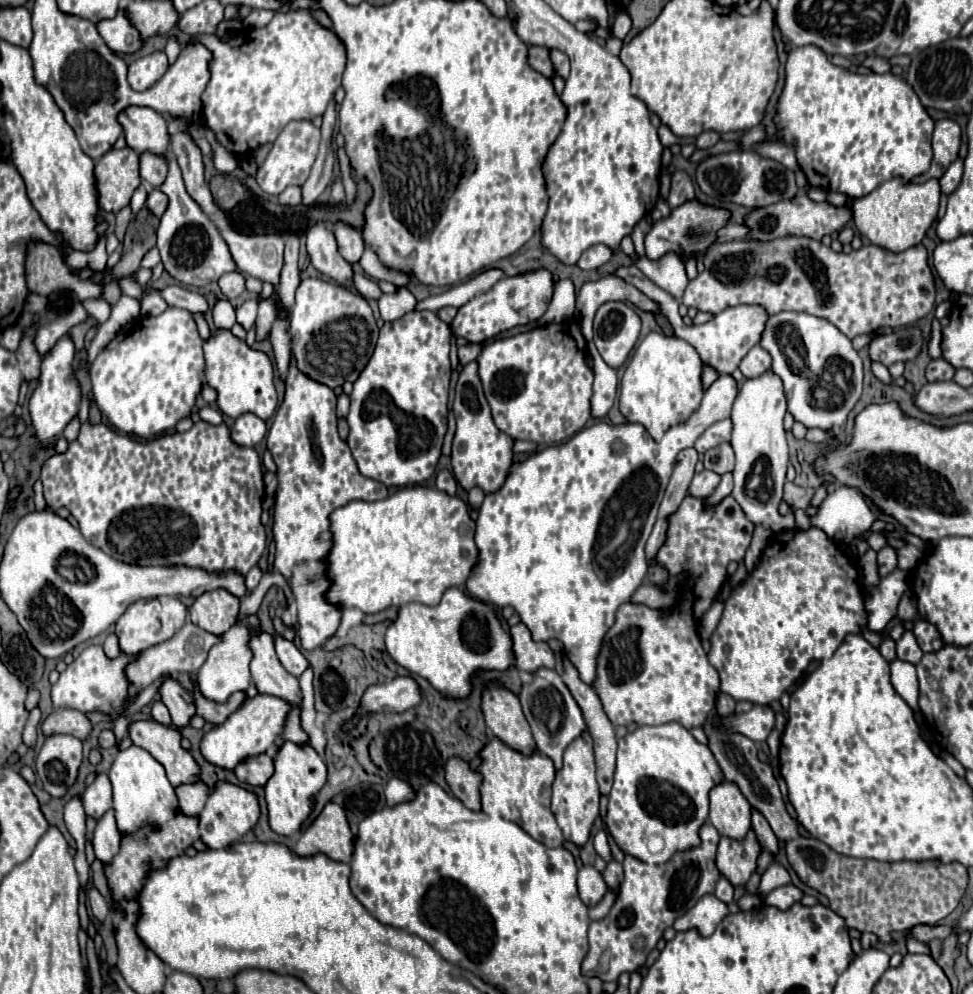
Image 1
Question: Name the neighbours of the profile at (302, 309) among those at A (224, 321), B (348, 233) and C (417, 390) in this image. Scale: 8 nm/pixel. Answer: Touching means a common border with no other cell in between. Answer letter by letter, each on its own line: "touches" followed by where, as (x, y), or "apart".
A: apart
B: apart
C: touches (370, 357)

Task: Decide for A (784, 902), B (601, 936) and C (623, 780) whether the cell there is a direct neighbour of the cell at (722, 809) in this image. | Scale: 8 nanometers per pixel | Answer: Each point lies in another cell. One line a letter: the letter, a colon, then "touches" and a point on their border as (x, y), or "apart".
A: apart
B: touches (714, 827)
C: touches (709, 799)

